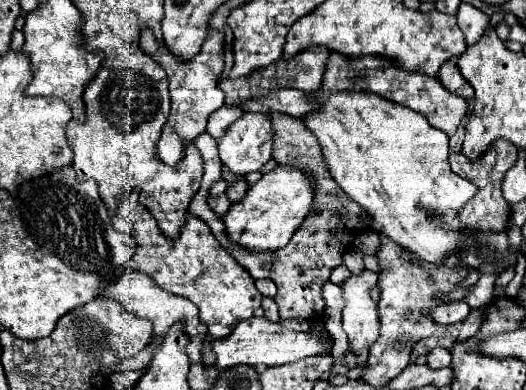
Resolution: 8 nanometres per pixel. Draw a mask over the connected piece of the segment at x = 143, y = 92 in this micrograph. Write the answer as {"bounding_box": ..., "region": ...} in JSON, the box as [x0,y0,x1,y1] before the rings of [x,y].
{"bounding_box":[66,69,204,239],"region":[[[100,69],[84,91],[84,105],[84,123],[72,119],[66,125],[68,147],[74,153],[72,167],[76,171],[76,179],[94,179],[110,213],[116,213],[120,203],[118,197],[136,189],[140,203],[154,215],[160,231],[168,239],[178,237],[180,227],[186,223],[188,205],[200,189],[204,161],[194,145],[186,147],[184,159],[170,171],[164,171],[162,161],[158,161],[154,155],[156,141],[170,111],[168,83],[152,81],[138,71]]]}

